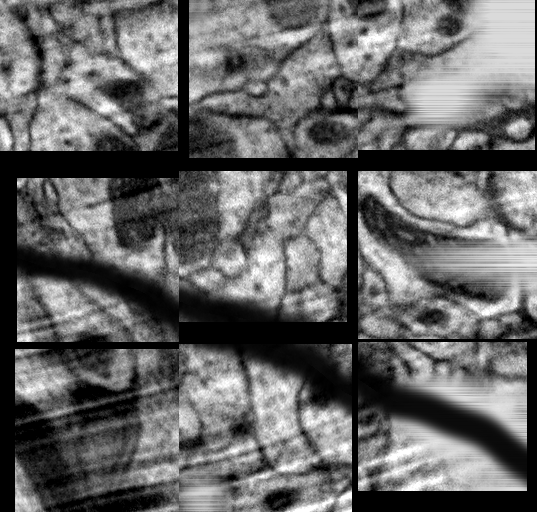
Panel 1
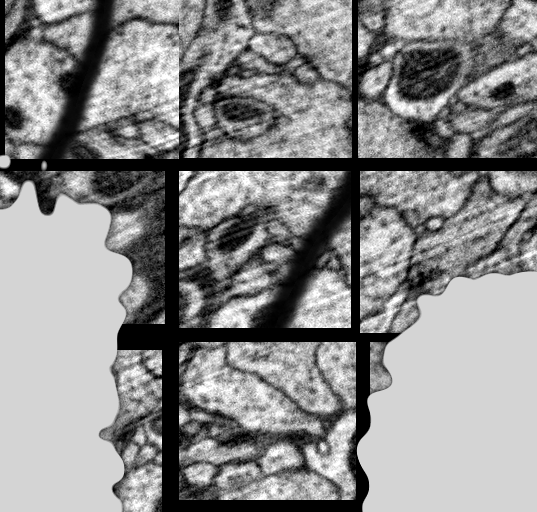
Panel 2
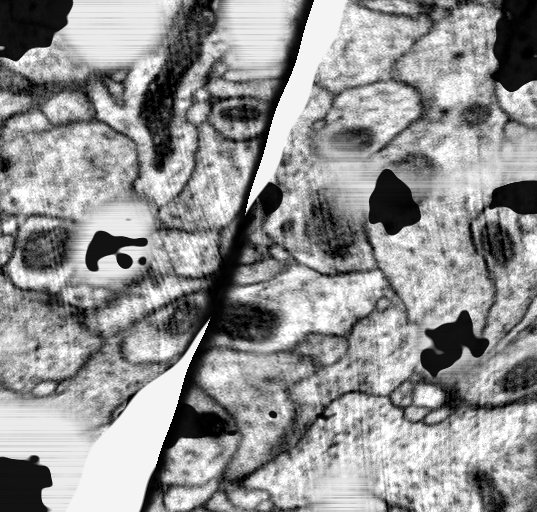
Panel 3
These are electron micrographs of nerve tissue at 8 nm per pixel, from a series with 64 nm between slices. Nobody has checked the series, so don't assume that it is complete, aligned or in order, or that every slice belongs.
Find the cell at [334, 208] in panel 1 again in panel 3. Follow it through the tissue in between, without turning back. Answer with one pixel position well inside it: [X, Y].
[314, 207]

